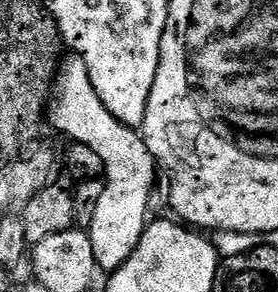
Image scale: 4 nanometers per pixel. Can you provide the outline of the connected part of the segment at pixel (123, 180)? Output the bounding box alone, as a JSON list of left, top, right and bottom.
[46,52,158,272]

